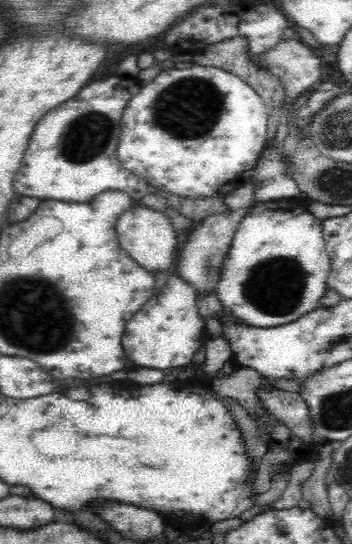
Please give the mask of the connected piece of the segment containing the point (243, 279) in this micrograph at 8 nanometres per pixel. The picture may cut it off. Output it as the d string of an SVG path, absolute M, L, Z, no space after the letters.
M275 200L253 205L239 222L222 262L215 295L222 302L222 306L231 310L231 316L245 325L269 328L293 322L301 318L301 315L319 308L321 299L329 290L326 282L330 271L330 258L321 230L322 221L306 209L295 206L295 201L293 206L284 202Z

